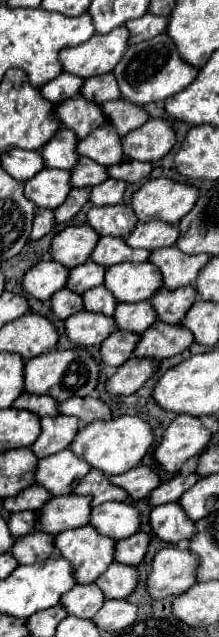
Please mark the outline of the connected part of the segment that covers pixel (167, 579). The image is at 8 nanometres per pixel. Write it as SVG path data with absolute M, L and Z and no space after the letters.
M164 547L160 549L152 563L146 577L146 589L152 599L166 599L170 595L180 595L188 591L194 583L194 569L196 569L196 555L188 549L178 547Z

